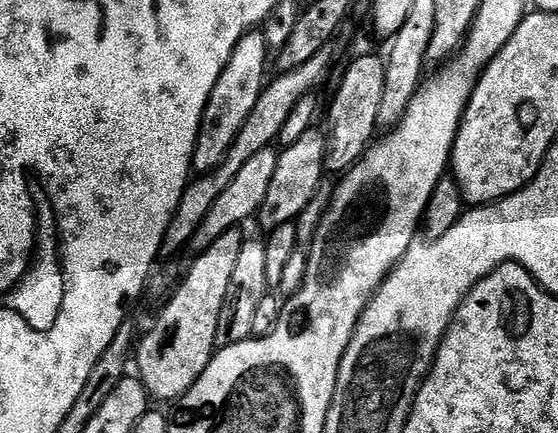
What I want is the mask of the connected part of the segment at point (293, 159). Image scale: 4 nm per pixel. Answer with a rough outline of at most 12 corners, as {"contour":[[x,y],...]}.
{"contour":[[311,129],[278,154],[258,220],[299,220],[326,178],[328,144]]}

